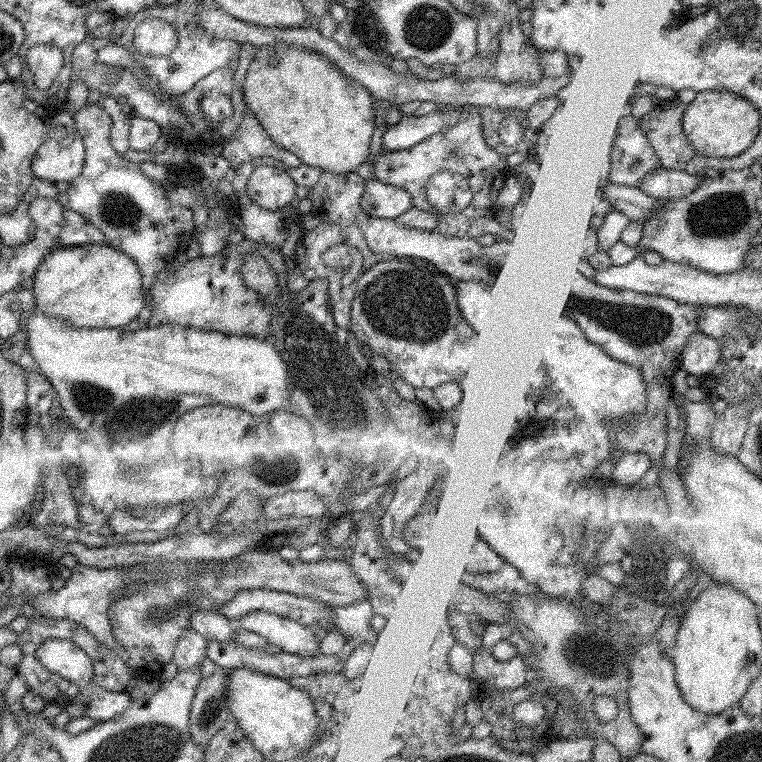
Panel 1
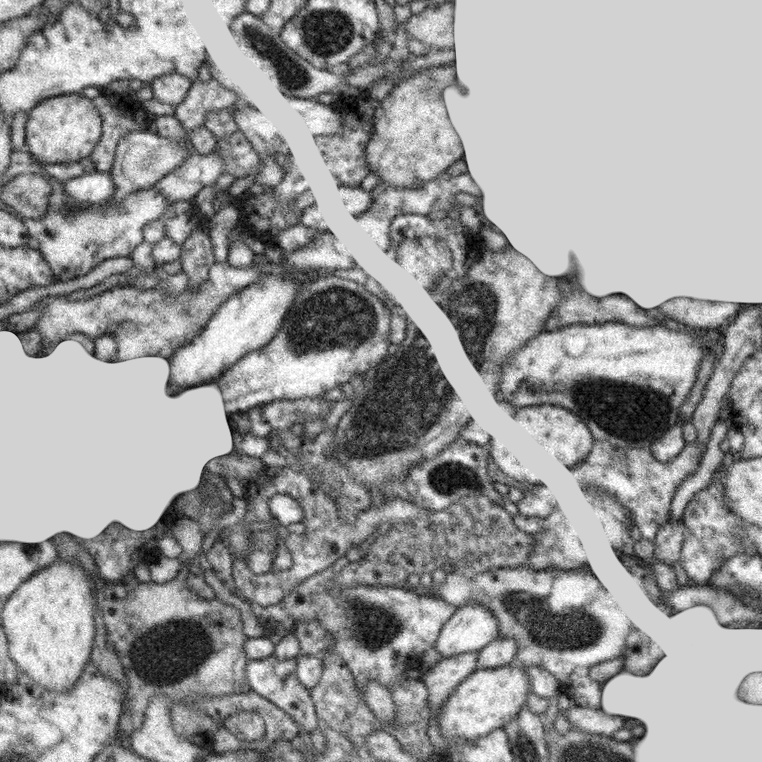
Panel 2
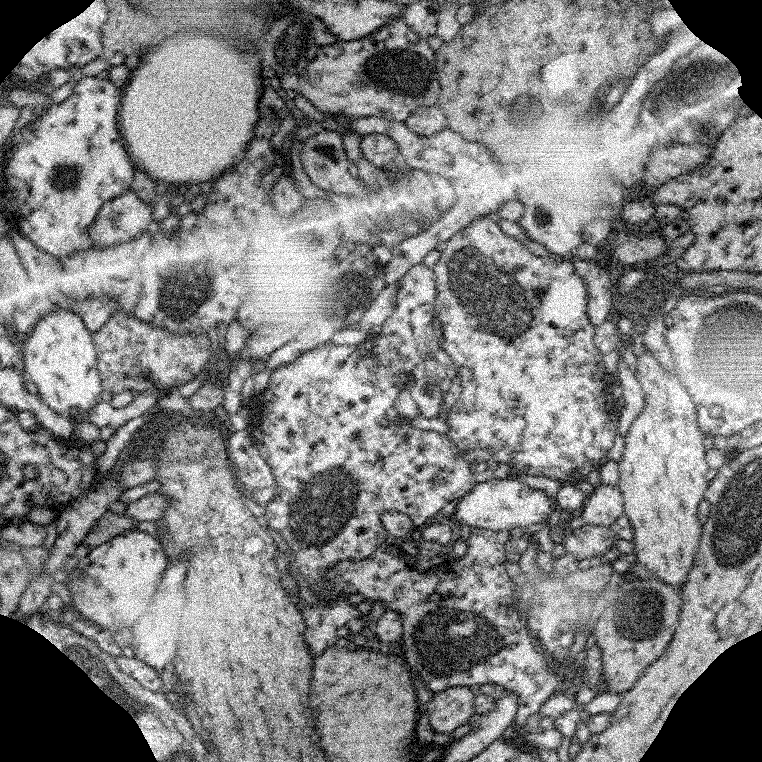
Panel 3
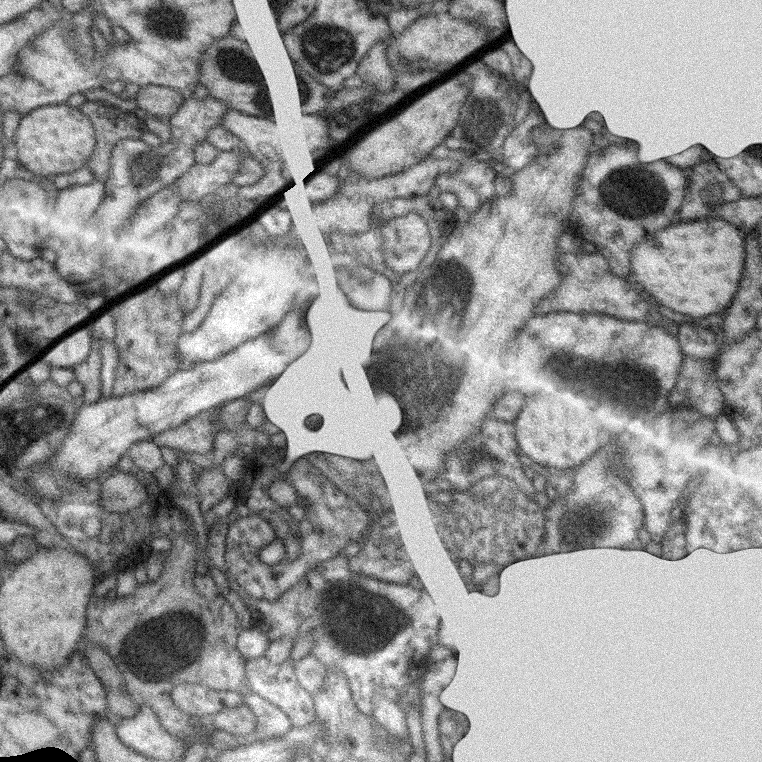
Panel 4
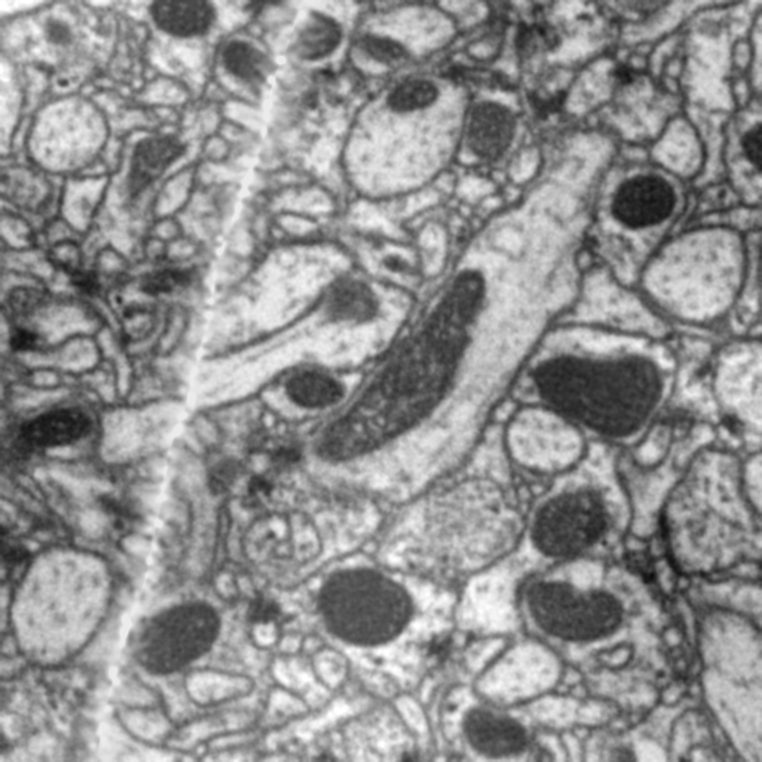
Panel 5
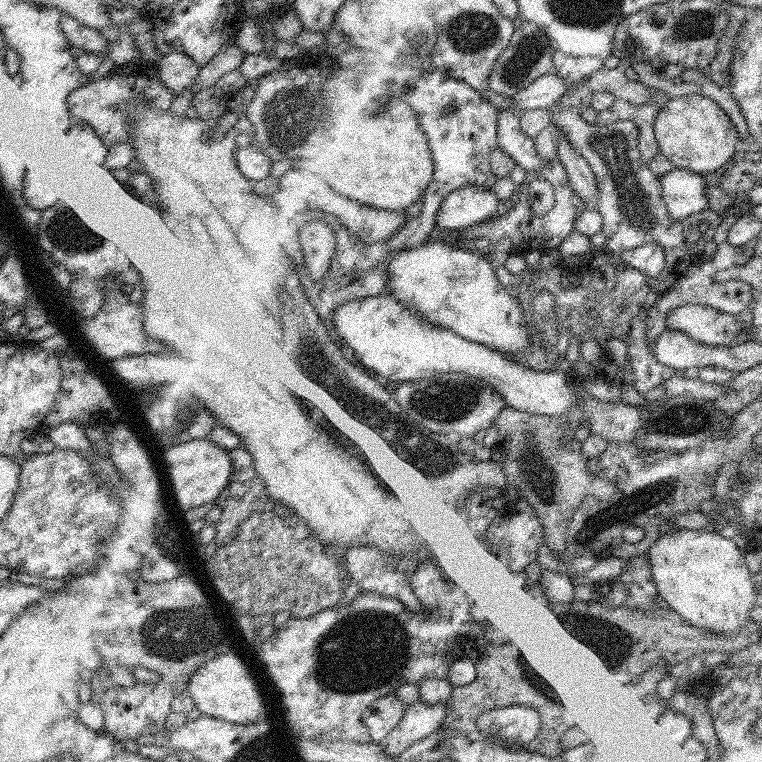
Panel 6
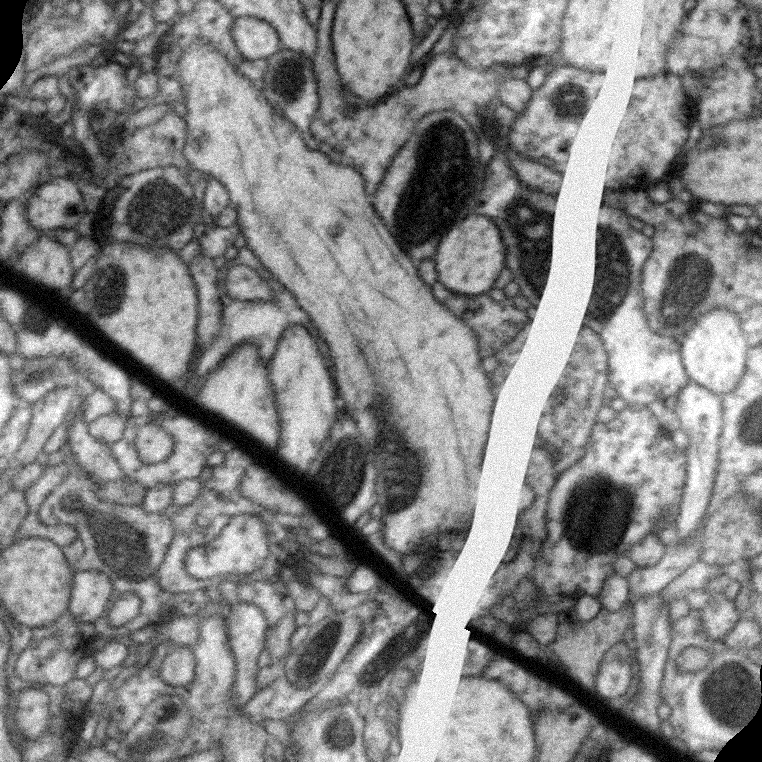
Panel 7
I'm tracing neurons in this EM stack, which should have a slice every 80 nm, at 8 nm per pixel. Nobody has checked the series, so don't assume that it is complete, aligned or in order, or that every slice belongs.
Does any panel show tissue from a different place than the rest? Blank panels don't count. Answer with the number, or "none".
3

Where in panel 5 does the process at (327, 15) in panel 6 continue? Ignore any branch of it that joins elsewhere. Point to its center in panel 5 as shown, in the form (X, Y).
(459, 1)

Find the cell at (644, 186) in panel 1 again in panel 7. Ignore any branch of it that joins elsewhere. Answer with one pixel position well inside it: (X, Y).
(91, 588)

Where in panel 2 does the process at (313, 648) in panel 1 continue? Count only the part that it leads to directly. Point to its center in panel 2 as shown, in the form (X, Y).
(472, 627)

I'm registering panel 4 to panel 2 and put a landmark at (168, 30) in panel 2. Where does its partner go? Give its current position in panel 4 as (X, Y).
(161, 38)

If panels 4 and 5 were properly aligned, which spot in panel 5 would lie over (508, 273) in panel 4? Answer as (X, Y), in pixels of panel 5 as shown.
(522, 288)

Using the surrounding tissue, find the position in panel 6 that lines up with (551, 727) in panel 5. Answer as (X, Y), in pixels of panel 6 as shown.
(206, 752)

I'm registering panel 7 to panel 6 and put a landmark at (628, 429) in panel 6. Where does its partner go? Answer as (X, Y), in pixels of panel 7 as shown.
(338, 611)

